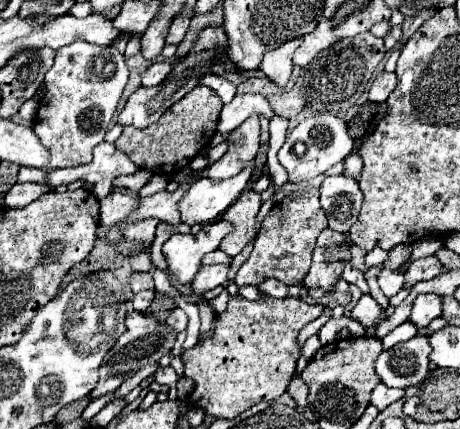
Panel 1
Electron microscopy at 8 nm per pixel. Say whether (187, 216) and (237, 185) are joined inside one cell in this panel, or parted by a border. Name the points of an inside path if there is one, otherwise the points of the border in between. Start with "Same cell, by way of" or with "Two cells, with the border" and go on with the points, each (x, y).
Same cell, by way of (204, 199)

